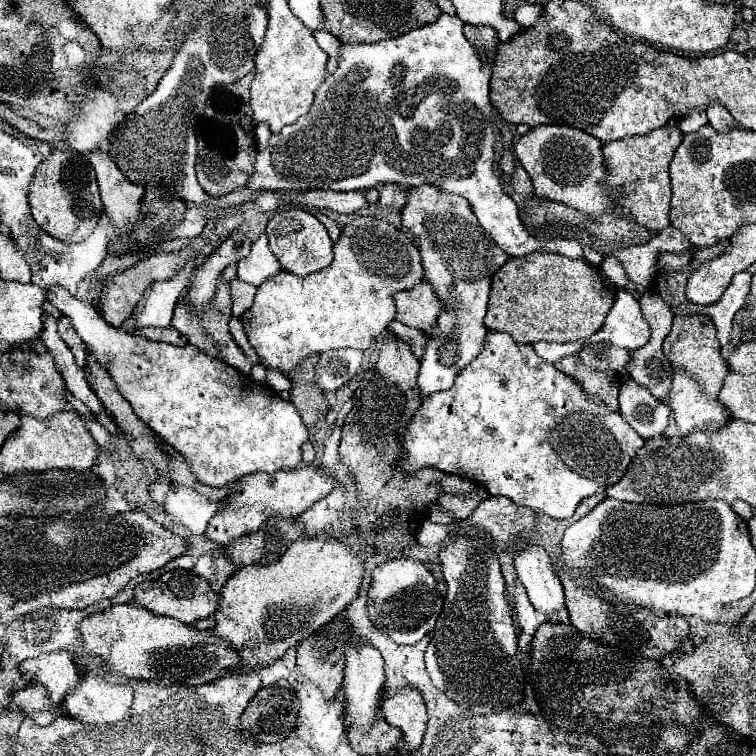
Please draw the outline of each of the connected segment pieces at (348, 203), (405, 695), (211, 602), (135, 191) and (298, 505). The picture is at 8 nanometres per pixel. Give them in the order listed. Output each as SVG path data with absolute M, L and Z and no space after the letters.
M307 191L295 199L295 203L315 209L331 209L339 213L353 213L369 207L363 191Z
M413 689L397 691L391 697L383 697L381 709L387 723L405 725L403 729L407 737L405 737L405 747L401 751L409 751L409 753L417 751L423 743L423 735L427 727L427 711L419 693Z
M179 579L179 581L169 581L169 583L149 583L149 585L139 585L135 589L137 593L137 605L157 613L157 615L167 615L173 617L181 623L193 623L199 619L207 619L217 611L219 605L219 595L209 587L205 579Z
M95 151L89 155L89 161L97 173L105 213L116 227L115 235L130 235L136 222L142 218L145 189L129 183L129 179L117 171L117 165L109 159L107 153Z
M315 465L297 467L291 471L247 475L245 479L241 479L241 483L237 483L235 491L229 495L229 499L233 499L233 503L229 503L229 511L221 511L221 515L217 515L213 523L209 523L209 531L205 535L209 541L227 545L235 537L257 531L261 523L269 517L277 517L277 515L295 517L297 511L305 511L315 501L329 495L329 491L333 489L335 489L333 473L325 473L325 469Z

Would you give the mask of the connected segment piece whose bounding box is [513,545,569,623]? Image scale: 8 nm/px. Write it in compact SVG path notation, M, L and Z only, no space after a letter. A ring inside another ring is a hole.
M527 545L513 553L515 571L535 609L549 613L549 621L567 623L563 585L553 569L551 557L541 545Z

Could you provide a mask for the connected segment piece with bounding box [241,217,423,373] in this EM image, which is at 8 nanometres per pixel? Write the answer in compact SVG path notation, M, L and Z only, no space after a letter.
M355 217L341 229L341 237L335 243L335 259L329 267L305 277L283 271L283 275L277 275L277 279L269 279L269 283L259 287L255 303L245 311L241 321L251 347L265 361L265 365L269 369L287 373L295 367L295 357L307 357L311 353L341 347L353 347L361 351L369 349L371 341L377 339L395 319L393 295L417 285L421 279L423 267L419 249L413 245L407 233L377 217Z

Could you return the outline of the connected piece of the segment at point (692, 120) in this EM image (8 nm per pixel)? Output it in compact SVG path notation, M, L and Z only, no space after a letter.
M693 109L693 111L689 111L685 117L681 117L679 123L677 123L677 127L679 127L683 133L699 131L703 125L707 125L705 109Z

